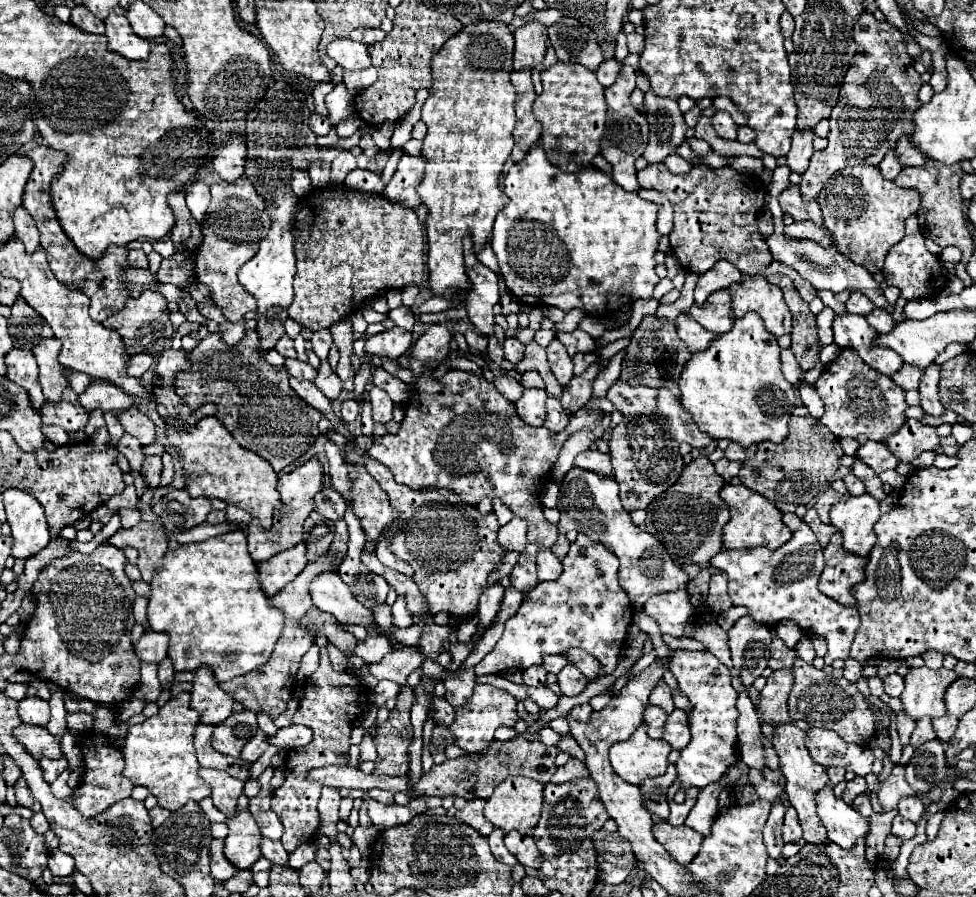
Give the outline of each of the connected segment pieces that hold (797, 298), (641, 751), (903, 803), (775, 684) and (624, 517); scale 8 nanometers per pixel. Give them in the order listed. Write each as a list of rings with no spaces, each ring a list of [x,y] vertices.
[[[771,275],[771,283],[779,285],[783,291],[783,297],[793,313],[793,331],[791,331],[791,351],[797,357],[803,373],[813,369],[819,361],[819,343],[817,343],[817,325],[815,315],[809,311],[809,305],[801,299],[801,295],[795,291],[795,285],[785,275]]]
[[[639,725],[627,741],[613,743],[609,759],[615,773],[631,783],[639,785],[645,777],[663,775],[667,769],[667,755],[671,747],[663,739],[651,739],[647,727]]]
[[[917,795],[901,799],[897,809],[899,809],[899,815],[901,815],[901,817],[905,817],[905,819],[909,819],[909,821],[913,821],[913,823],[917,823],[919,817],[923,815],[923,811],[925,811],[925,807],[923,807],[923,803],[921,803],[921,799],[919,799]]]
[[[773,671],[767,677],[767,685],[761,689],[757,713],[769,723],[789,723],[787,713],[787,697],[793,687],[793,673],[791,671]]]
[[[573,467],[563,477],[559,491],[561,491],[557,503],[560,511],[560,520],[557,525],[559,533],[567,533],[575,529],[579,533],[591,535],[591,539],[599,543],[605,543],[619,557],[621,567],[625,569],[619,575],[619,585],[629,595],[635,607],[643,607],[643,603],[655,593],[687,589],[687,583],[689,583],[687,573],[675,567],[665,547],[653,535],[637,527],[631,521],[631,515],[621,507],[619,485],[615,483],[615,479],[599,477],[591,471]]]

